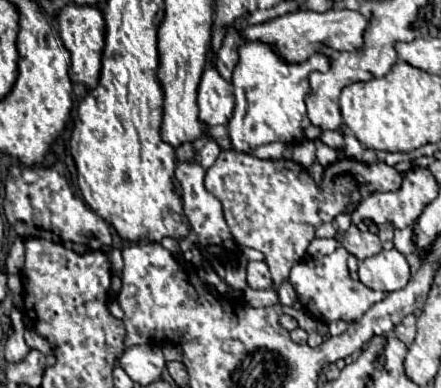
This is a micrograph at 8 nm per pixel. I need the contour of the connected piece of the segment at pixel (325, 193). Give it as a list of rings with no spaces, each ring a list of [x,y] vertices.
[[[233,149],[221,151],[217,161],[205,171],[205,189],[211,191],[223,205],[225,221],[241,247],[253,247],[265,253],[265,261],[271,269],[273,289],[277,289],[289,275],[289,269],[299,263],[315,237],[315,231],[321,223],[331,223],[341,213],[353,213],[361,199],[369,197],[373,191],[397,191],[401,187],[401,175],[395,167],[389,167],[381,161],[367,165],[357,159],[337,159],[333,165],[325,167],[321,183],[315,183],[305,167],[287,159],[259,159],[247,153]]]

